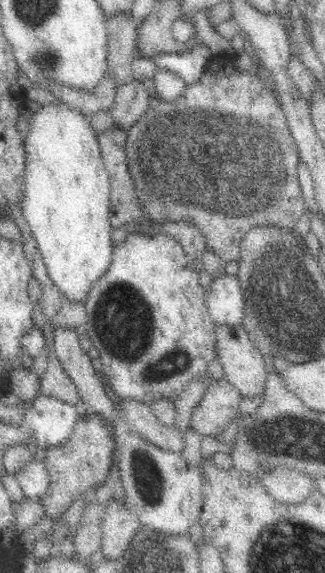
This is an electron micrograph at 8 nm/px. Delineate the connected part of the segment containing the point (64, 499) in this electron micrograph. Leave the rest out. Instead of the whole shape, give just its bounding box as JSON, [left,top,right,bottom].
[37,414,112,523]

